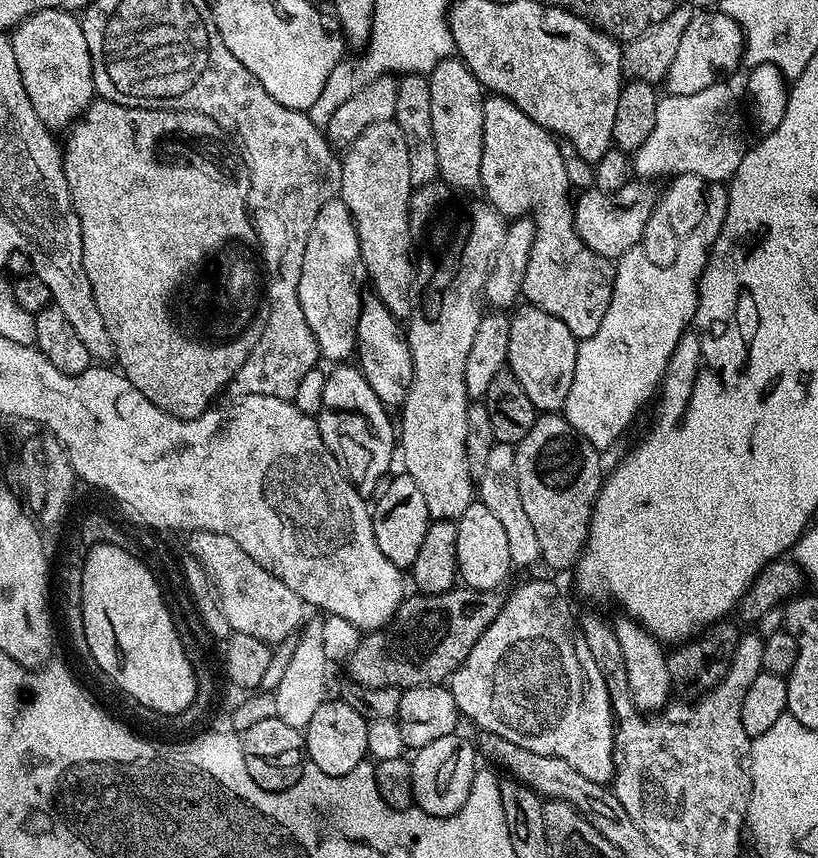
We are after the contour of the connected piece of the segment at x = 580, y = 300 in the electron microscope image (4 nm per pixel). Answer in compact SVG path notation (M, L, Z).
M495 94L485 99L480 188L488 195L487 203L506 218L524 218L530 214L531 219L535 220L533 248L521 284L523 299L535 308L546 310L546 314L554 314L554 318L562 318L562 322L570 326L577 341L582 341L597 332L598 326L602 326L602 318L606 318L612 287L616 281L616 270L613 261L590 250L582 242L576 228L574 200L571 195L568 197L570 168L564 163L557 137L535 115L527 116L516 104L519 103L515 99Z

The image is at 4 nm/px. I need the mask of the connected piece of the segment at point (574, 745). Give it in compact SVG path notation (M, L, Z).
M528 580L525 584L520 584L500 605L500 613L490 622L490 626L478 638L478 642L472 647L472 652L462 662L462 666L450 677L450 687L454 694L454 702L460 707L461 717L473 720L477 724L477 729L485 732L496 732L506 742L514 742L514 746L522 746L526 750L534 750L534 754L550 754L554 758L566 758L578 774L586 774L590 782L598 782L607 785L611 781L615 771L616 763L612 757L612 752L616 748L616 721L612 710L612 698L610 695L610 684L607 684L605 672L600 669L594 654L585 651L582 655L582 644L574 631L574 620L572 624L572 612L568 609L568 600L560 596L560 592L548 580Z

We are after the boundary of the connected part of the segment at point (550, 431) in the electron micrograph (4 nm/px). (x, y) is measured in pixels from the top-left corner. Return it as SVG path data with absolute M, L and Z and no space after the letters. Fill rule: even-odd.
M560 414L537 415L534 426L530 426L526 438L522 438L515 449L518 495L530 517L530 526L534 526L534 534L538 537L540 560L552 568L571 569L579 560L580 553L584 551L584 543L588 540L588 523L602 483L601 453L590 442L586 442L586 438L582 438L582 434L578 434L578 430L574 430L574 426L570 426L570 422Z

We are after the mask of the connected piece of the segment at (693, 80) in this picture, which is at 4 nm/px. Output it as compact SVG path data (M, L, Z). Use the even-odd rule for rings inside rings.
M710 10L693 15L689 26L682 34L681 44L667 71L665 91L672 95L686 95L702 92L723 81L726 74L741 67L744 52L744 32L740 24L719 10Z

